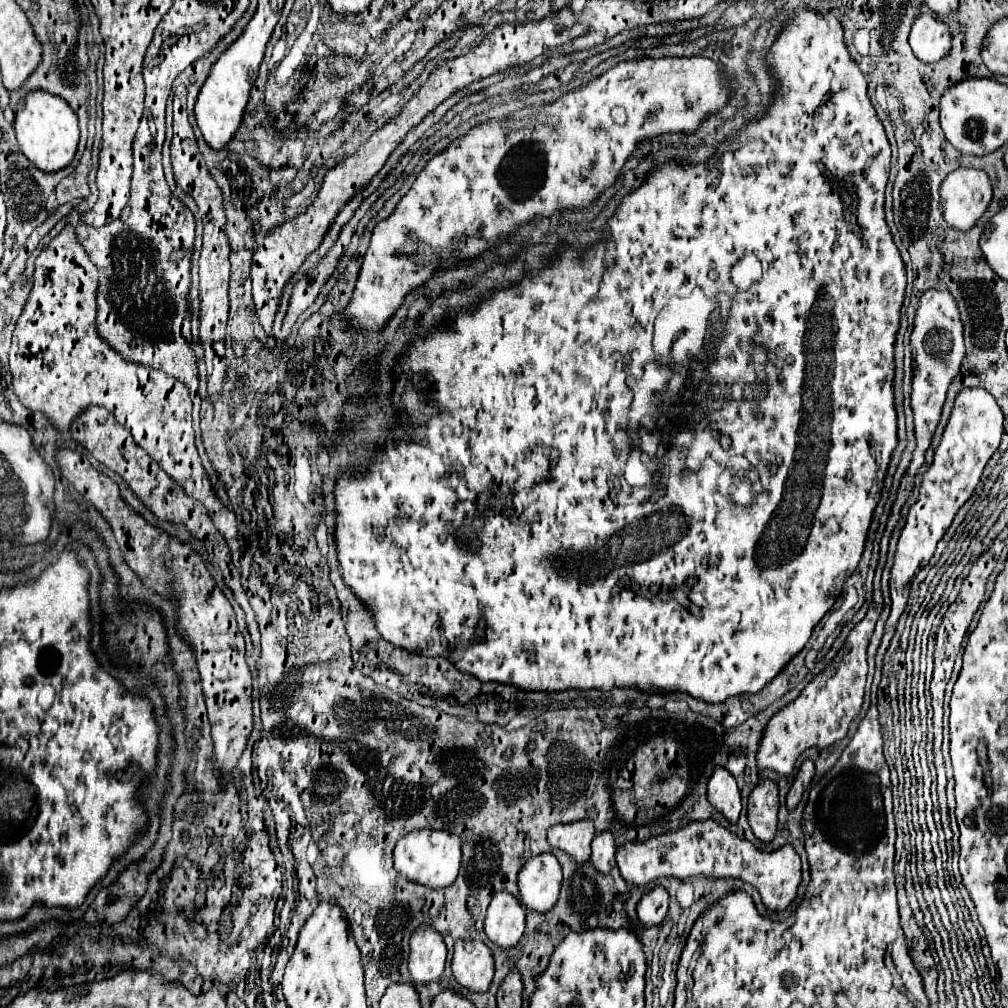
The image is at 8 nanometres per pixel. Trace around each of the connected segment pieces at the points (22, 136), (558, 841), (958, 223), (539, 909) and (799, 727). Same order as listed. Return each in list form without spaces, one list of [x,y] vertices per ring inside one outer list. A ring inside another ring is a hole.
[[[34,89],[26,93],[16,107],[14,117],[14,129],[16,139],[20,145],[20,151],[44,173],[54,173],[64,169],[76,153],[78,147],[78,119],[70,105],[60,99],[58,95],[52,95],[44,89]]]
[[[590,819],[568,825],[554,825],[548,831],[548,843],[568,853],[578,865],[590,859],[592,837],[594,837],[594,823]]]
[[[958,169],[940,187],[944,219],[958,231],[972,229],[992,203],[992,185],[984,171]]]
[[[552,853],[528,859],[518,875],[522,905],[536,913],[548,913],[558,901],[560,883],[562,869]]]
[[[880,571],[874,577],[874,599],[872,605],[858,623],[852,633],[848,635],[844,647],[834,657],[834,663],[830,663],[820,675],[816,675],[806,689],[800,693],[800,697],[792,703],[788,703],[780,713],[776,713],[768,725],[764,727],[758,751],[756,751],[756,767],[758,771],[774,771],[780,777],[786,777],[792,773],[794,763],[798,755],[802,755],[810,747],[830,747],[838,741],[842,741],[848,733],[850,723],[858,717],[860,707],[864,703],[864,683],[866,683],[866,649],[870,643],[870,637],[874,633],[876,621],[882,613],[882,591],[880,591]]]

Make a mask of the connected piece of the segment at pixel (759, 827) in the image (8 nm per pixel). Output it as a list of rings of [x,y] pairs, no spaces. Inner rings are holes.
[[[760,781],[748,799],[748,821],[758,841],[770,843],[774,839],[778,807],[778,785],[772,781]]]

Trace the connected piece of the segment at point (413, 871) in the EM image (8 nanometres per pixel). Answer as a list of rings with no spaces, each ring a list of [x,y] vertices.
[[[412,831],[394,847],[394,869],[408,881],[424,885],[428,889],[444,889],[456,881],[460,869],[460,839],[446,831]]]

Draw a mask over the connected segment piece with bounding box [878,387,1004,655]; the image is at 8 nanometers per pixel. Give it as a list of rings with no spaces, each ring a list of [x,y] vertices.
[[[972,387],[966,391],[960,391],[954,407],[952,407],[952,415],[950,421],[946,425],[942,443],[938,445],[936,453],[934,453],[934,463],[928,469],[928,473],[922,479],[922,487],[920,487],[920,497],[916,501],[916,505],[912,505],[912,509],[908,511],[908,521],[900,533],[898,539],[898,551],[894,557],[894,565],[892,565],[892,577],[890,577],[890,595],[892,595],[892,611],[888,617],[888,625],[882,637],[882,643],[878,647],[878,653],[886,653],[890,639],[894,635],[898,617],[902,615],[906,601],[908,601],[908,593],[910,593],[910,583],[916,575],[918,569],[922,569],[938,541],[942,539],[942,535],[946,533],[946,529],[950,527],[954,515],[958,513],[958,509],[970,499],[970,495],[974,493],[980,475],[988,463],[988,459],[994,455],[994,451],[1000,445],[1002,439],[1002,411],[996,403],[996,399],[982,387]]]

